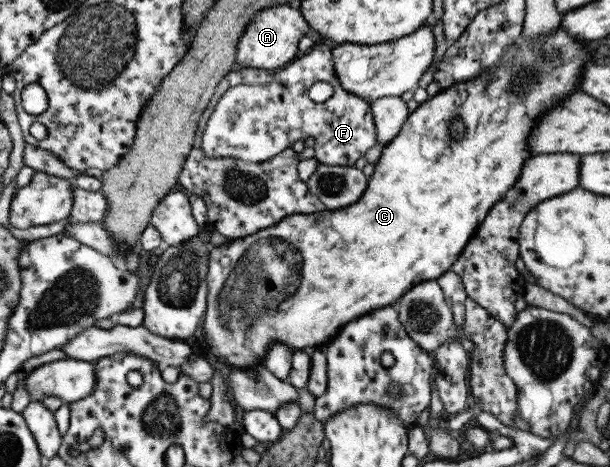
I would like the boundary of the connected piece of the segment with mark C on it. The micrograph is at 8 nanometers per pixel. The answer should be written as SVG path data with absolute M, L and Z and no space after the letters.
M562 24L555 27L548 36L540 38L540 44L526 43L522 35L517 44L507 51L500 63L490 66L488 71L479 74L468 81L458 82L438 91L425 102L418 104L416 109L407 115L406 121L395 135L395 138L384 144L381 155L374 165L374 171L368 177L367 185L359 201L345 209L336 211L322 211L307 215L290 215L281 218L281 221L263 228L255 234L241 239L228 239L222 245L215 246L209 252L207 260L206 280L206 309L203 315L203 337L207 350L215 356L221 364L226 364L232 370L248 369L253 365L261 364L262 354L271 341L277 341L293 349L306 351L313 347L323 349L347 322L357 320L360 316L378 308L393 304L401 295L404 295L411 287L423 281L436 279L455 263L459 254L466 247L479 224L489 212L489 209L507 193L507 190L515 184L523 163L530 157L528 153L528 136L538 124L538 120L545 110L554 106L566 98L568 94L578 92L582 79L582 68L593 56L593 51L585 51L580 40L569 36Z

